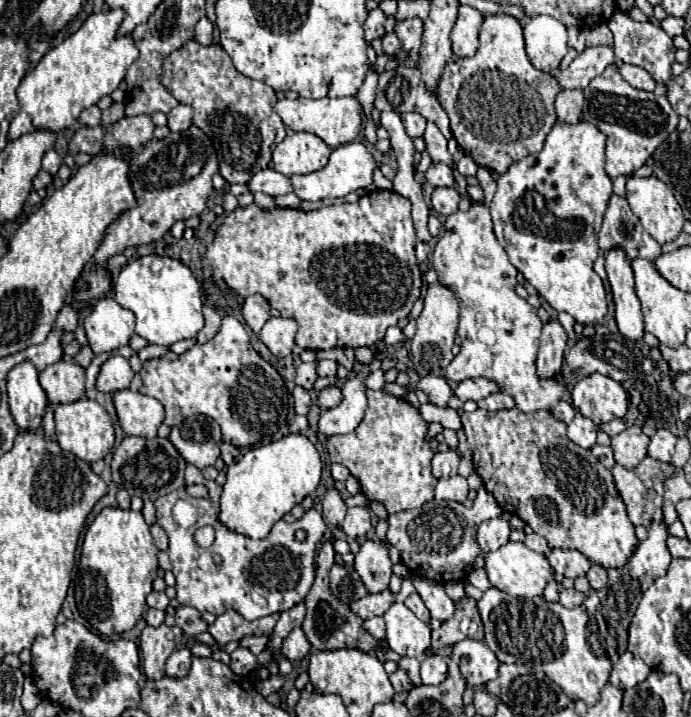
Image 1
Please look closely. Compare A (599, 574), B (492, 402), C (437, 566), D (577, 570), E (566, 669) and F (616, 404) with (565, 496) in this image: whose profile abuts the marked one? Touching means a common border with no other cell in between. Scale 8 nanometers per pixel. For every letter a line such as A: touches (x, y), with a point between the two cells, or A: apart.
A: touches (600, 565)
B: touches (496, 410)
C: touches (494, 497)
D: touches (574, 550)
E: touches (627, 562)
F: apart

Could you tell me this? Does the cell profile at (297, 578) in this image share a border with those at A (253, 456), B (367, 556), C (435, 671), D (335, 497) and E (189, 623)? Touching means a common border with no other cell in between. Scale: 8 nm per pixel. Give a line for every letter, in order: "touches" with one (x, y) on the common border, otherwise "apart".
A: touches (239, 532)
B: apart
C: apart
D: touches (323, 516)
E: touches (192, 606)

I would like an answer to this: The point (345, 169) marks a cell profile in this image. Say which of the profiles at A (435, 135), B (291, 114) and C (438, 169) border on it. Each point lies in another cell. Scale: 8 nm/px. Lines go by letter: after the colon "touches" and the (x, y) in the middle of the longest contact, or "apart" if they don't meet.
A: apart
B: touches (344, 144)
C: apart

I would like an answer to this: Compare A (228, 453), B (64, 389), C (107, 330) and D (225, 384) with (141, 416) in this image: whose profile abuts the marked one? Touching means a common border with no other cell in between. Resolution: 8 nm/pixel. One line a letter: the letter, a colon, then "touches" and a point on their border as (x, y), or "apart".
A: apart
B: apart
C: apart
D: touches (158, 400)

